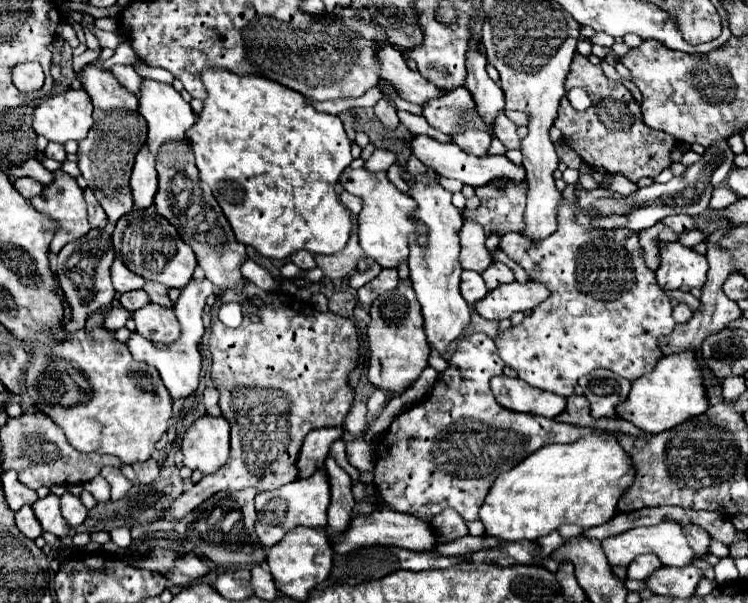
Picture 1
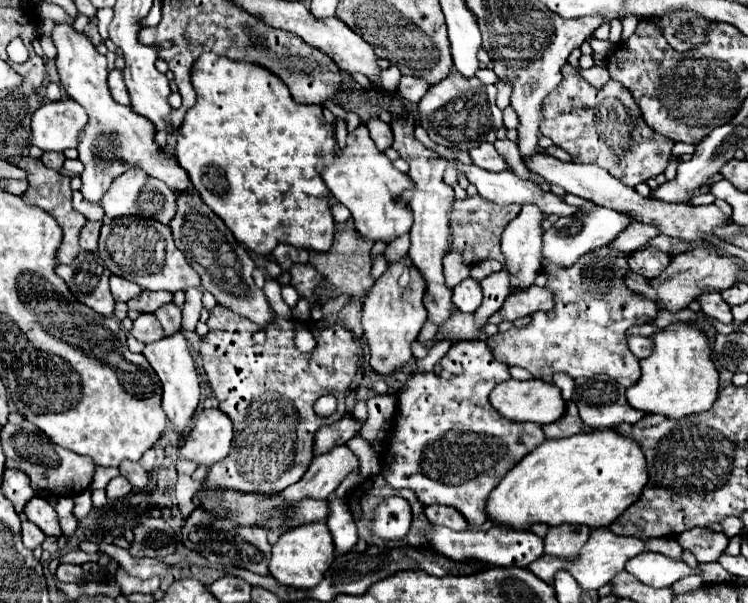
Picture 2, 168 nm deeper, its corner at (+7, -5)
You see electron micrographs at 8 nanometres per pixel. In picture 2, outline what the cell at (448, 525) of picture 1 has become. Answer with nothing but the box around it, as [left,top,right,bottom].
[426,507,468,531]

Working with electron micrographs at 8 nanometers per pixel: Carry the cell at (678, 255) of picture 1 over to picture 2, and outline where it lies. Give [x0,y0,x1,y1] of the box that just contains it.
[698,291,732,323]

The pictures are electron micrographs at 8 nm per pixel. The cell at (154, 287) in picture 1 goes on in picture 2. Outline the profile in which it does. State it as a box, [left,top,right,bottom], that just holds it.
[154,303,180,335]

